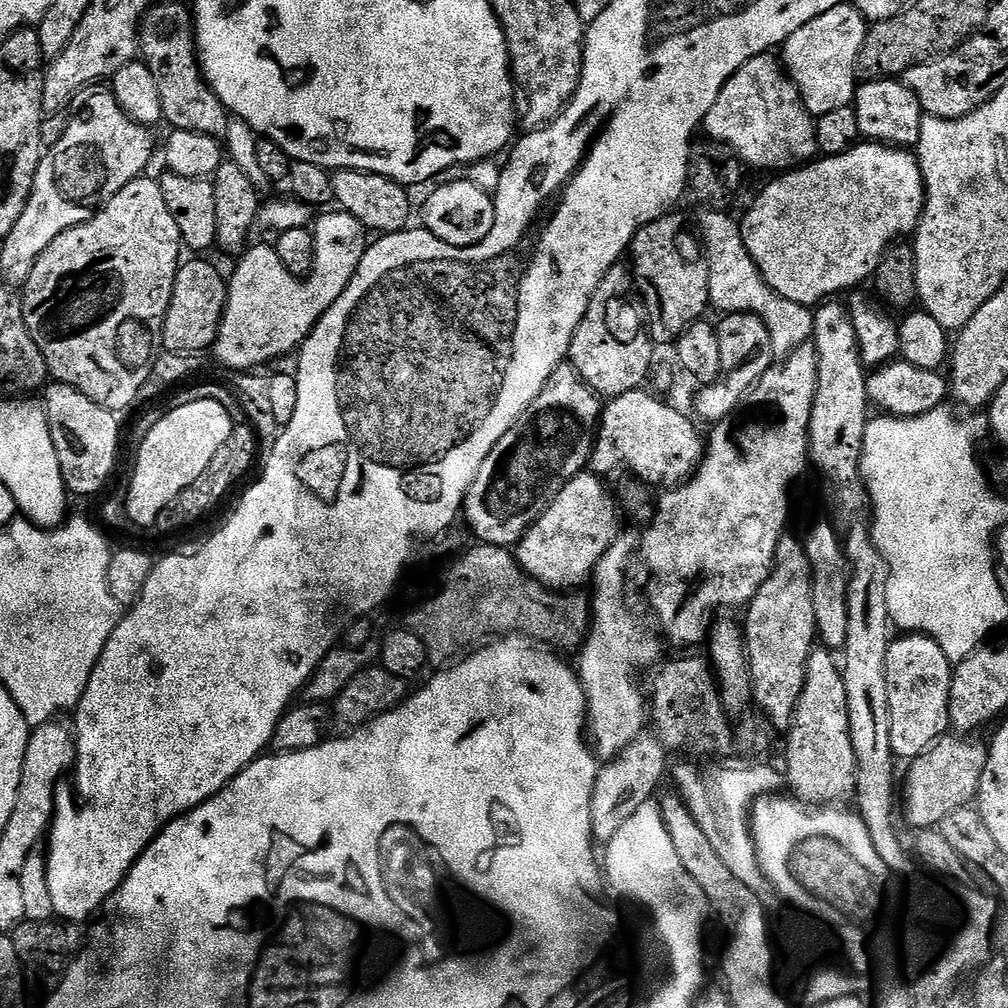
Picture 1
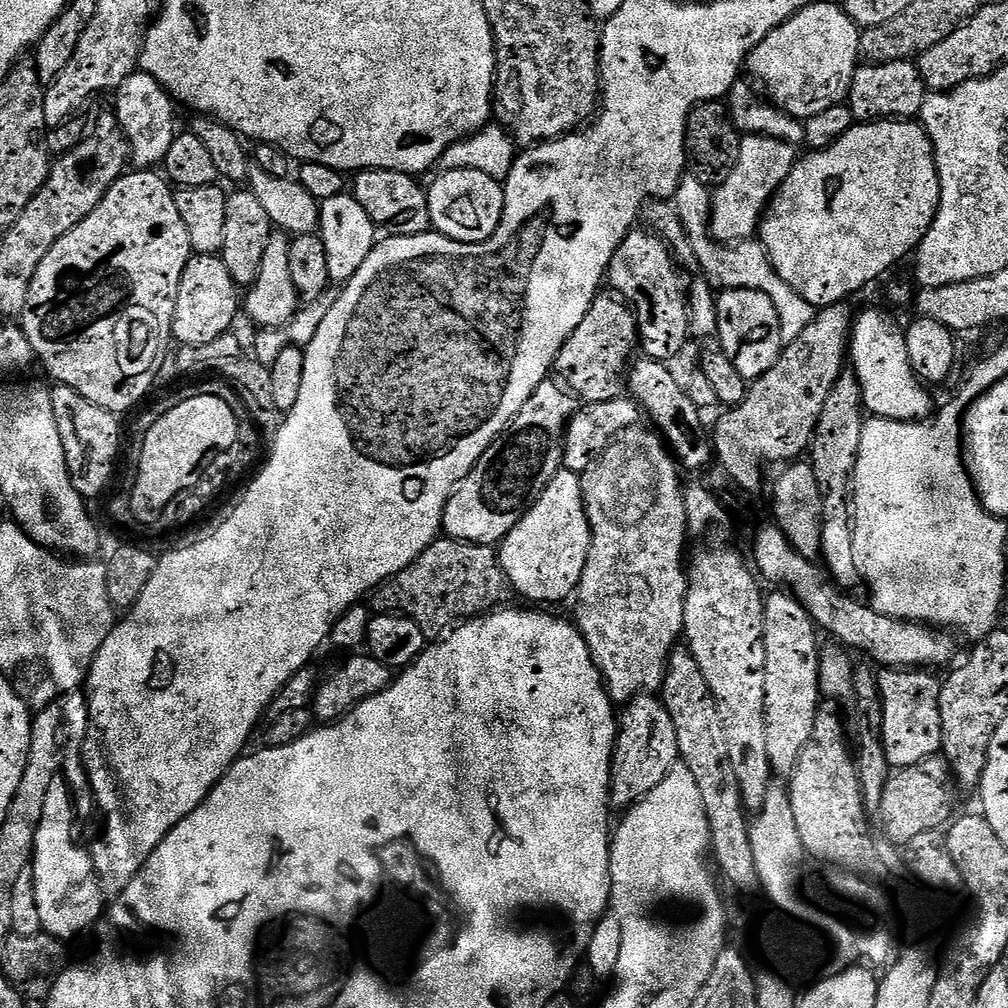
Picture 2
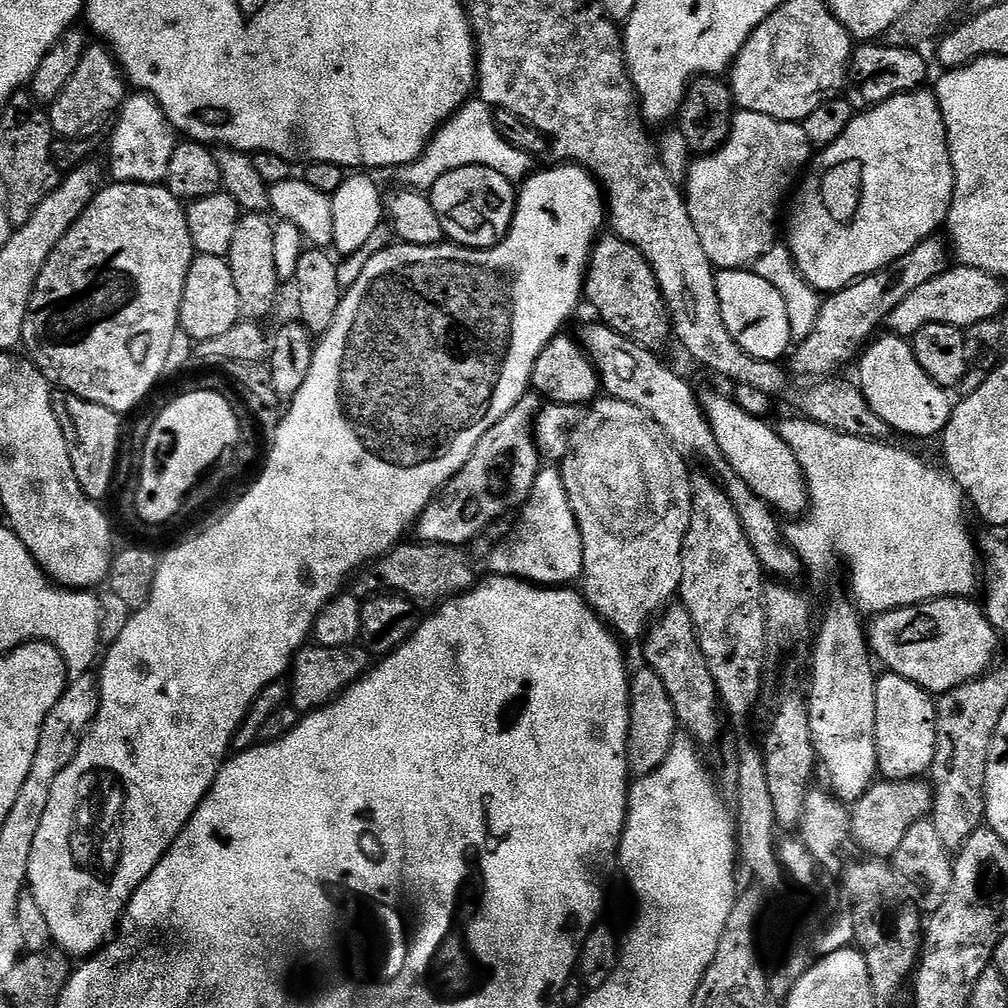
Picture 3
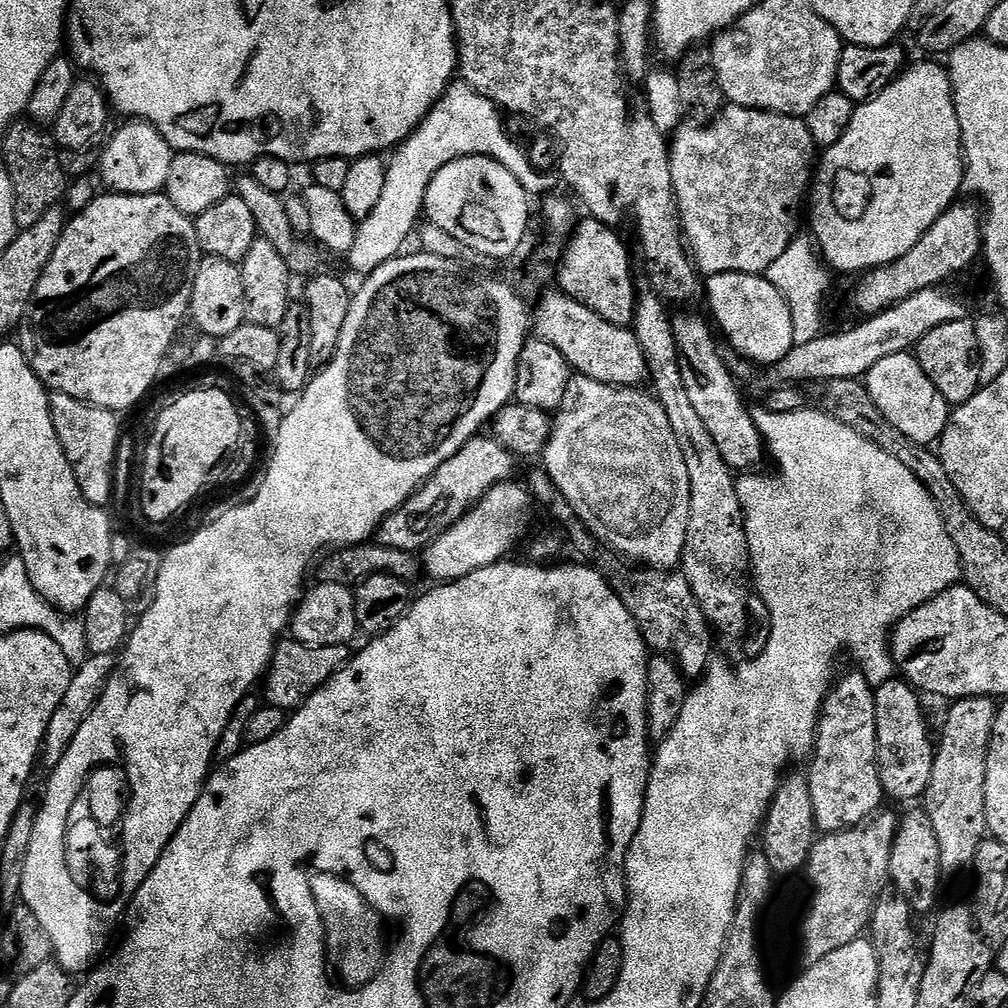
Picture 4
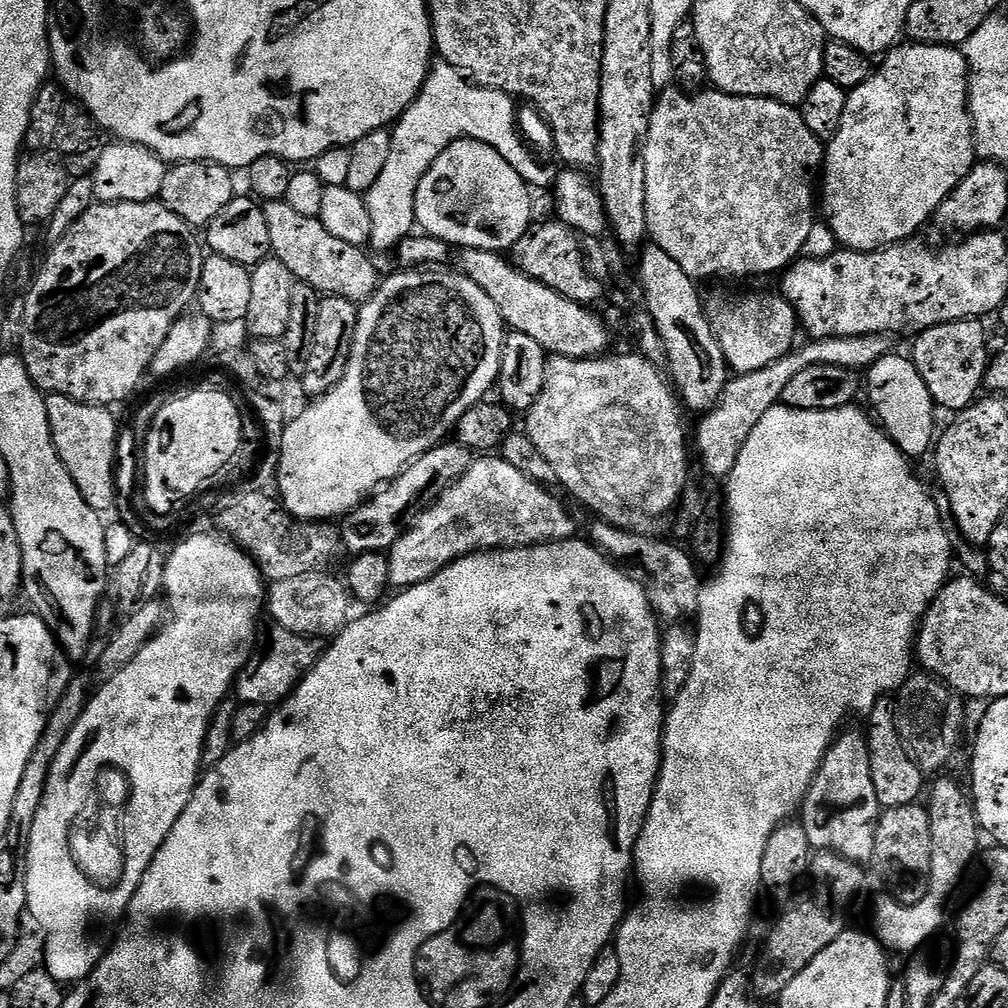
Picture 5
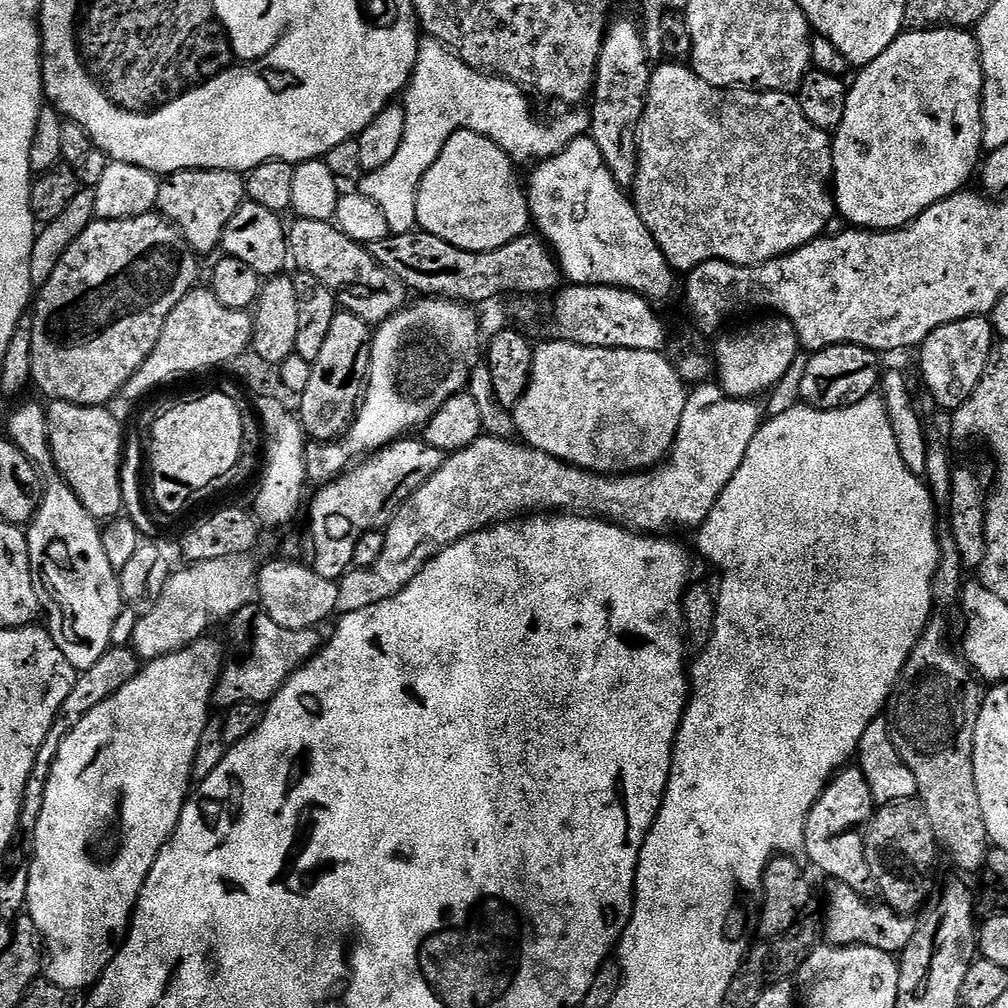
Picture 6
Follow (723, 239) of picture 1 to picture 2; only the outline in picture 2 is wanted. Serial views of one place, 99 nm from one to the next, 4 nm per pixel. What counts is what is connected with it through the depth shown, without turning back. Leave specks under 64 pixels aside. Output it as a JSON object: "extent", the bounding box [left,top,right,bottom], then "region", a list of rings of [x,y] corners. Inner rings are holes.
{"extent":[674,174,814,342],"region":[[[685,174],[680,179],[680,185],[674,197],[674,211],[682,222],[684,231],[688,233],[688,241],[692,247],[692,255],[695,263],[704,267],[703,279],[711,282],[717,289],[729,288],[755,288],[764,292],[774,302],[774,306],[780,315],[780,332],[785,341],[791,342],[806,330],[806,326],[812,320],[814,309],[786,282],[782,280],[774,270],[770,262],[768,252],[763,244],[755,239],[745,240],[738,244],[722,244],[715,236],[710,234],[712,226],[712,192],[709,185],[691,174]]]}

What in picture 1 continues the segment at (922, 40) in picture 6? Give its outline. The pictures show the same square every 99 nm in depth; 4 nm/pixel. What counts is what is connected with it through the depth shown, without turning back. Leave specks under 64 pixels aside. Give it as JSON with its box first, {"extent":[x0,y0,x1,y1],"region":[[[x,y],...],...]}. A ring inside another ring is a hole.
{"extent":[742,142,924,308],"region":[[[860,142],[855,148],[846,150],[837,156],[824,156],[817,158],[799,168],[791,169],[783,174],[777,175],[760,192],[760,197],[752,204],[752,209],[745,216],[742,216],[742,231],[746,250],[750,250],[750,258],[758,266],[762,278],[782,298],[786,298],[795,304],[801,304],[804,308],[819,306],[829,298],[836,298],[839,292],[847,293],[849,290],[856,290],[861,287],[864,279],[871,277],[879,266],[880,260],[888,248],[891,248],[908,232],[915,233],[920,224],[920,217],[924,214],[924,175],[920,169],[919,159],[907,147],[889,146],[875,142]]]}

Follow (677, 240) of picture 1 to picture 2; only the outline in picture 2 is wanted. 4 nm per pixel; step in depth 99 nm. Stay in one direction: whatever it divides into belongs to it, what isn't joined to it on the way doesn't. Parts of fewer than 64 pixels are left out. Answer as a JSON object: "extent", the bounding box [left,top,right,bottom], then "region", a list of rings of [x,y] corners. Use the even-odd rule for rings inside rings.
{"extent":[606,230,690,362],"region":[[[633,230],[614,254],[606,273],[611,291],[636,313],[638,344],[650,360],[672,362],[690,341],[686,284],[680,281],[681,269],[671,248],[651,231]]]}

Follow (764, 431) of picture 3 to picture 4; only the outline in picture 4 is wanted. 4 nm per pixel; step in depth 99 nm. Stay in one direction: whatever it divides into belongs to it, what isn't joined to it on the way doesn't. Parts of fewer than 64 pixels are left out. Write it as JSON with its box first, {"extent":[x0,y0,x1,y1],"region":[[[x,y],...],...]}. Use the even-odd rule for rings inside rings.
{"extent":[672,315,766,470],"region":[[[677,315],[672,321],[680,351],[682,378],[686,378],[690,403],[694,405],[695,412],[701,416],[706,430],[710,430],[724,461],[733,470],[752,470],[760,459],[765,459],[766,445],[760,436],[755,415],[751,411],[748,413],[748,408],[740,397],[740,388],[736,385],[739,383],[737,377],[732,375],[729,361],[727,359],[724,361],[720,357],[720,348],[716,345],[717,333],[713,325],[705,320],[700,316]]]}

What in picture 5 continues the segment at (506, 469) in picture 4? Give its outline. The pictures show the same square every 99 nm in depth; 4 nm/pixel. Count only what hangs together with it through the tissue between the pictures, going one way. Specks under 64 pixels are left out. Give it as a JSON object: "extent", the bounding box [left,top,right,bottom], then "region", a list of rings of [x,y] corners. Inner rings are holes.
{"extent":[339,442,474,554],"region":[[[445,442],[437,448],[431,448],[426,454],[412,461],[401,470],[399,476],[389,480],[375,494],[369,495],[360,507],[343,517],[344,528],[339,529],[343,547],[352,554],[361,552],[384,552],[398,542],[400,533],[405,527],[404,515],[423,498],[427,492],[435,493],[456,480],[465,472],[474,459],[473,453],[459,442]]]}

